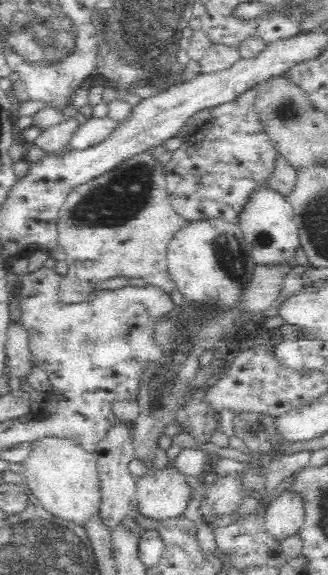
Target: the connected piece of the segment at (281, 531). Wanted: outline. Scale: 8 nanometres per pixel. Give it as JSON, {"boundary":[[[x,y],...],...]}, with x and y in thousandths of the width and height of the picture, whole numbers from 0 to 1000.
{"boundary":[[[866,856],[832,870],[799,896],[805,925],[848,946],[905,929],[927,903],[927,883],[915,866]]]}

